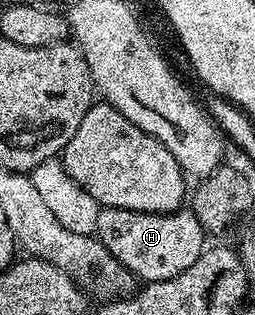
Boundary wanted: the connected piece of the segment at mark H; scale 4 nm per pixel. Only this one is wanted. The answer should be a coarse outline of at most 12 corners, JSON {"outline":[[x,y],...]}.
{"outline":[[99,207],[96,239],[142,282],[208,244],[196,214]]}

